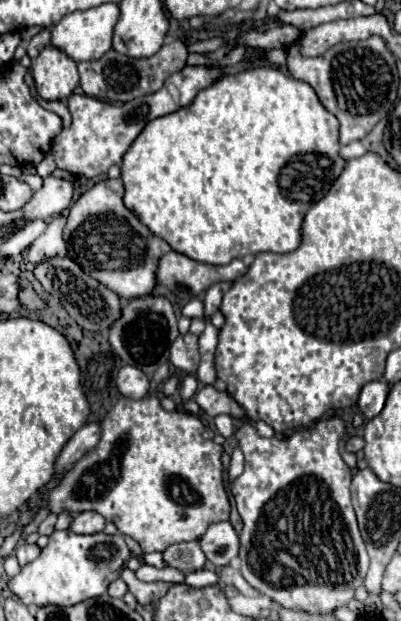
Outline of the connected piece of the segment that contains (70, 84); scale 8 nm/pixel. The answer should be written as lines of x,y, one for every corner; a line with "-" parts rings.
48,45
32,63
36,91
46,101
66,101
78,85
76,61
64,51

